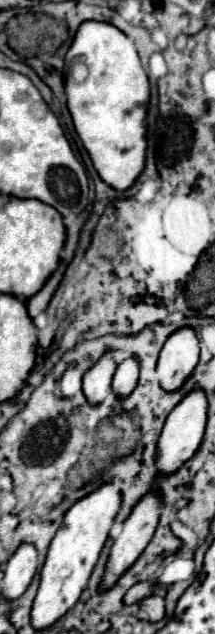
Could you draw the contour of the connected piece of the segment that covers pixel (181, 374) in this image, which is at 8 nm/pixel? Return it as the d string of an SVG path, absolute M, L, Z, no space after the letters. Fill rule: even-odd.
M193 329L175 331L163 345L157 361L157 383L171 393L181 389L199 361L199 341Z

